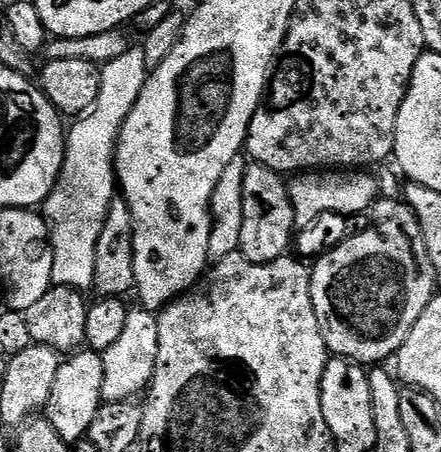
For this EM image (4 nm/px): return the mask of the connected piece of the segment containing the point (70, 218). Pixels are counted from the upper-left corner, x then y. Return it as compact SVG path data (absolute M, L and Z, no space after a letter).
M131 46L120 58L112 58L112 62L101 65L102 70L102 95L96 98L93 108L85 113L81 118L73 121L74 125L69 125L66 134L66 153L62 169L58 175L58 180L54 183L54 189L48 194L46 203L41 205L40 215L46 222L46 228L50 231L50 249L52 250L52 285L60 288L76 288L79 290L91 289L94 285L94 274L96 270L96 242L100 242L100 230L104 230L104 218L108 218L108 206L116 199L116 173L114 171L114 152L118 148L118 135L128 118L132 114L132 106L136 106L136 98L140 98L140 90L144 90L148 69L144 62L144 50L140 46Z

